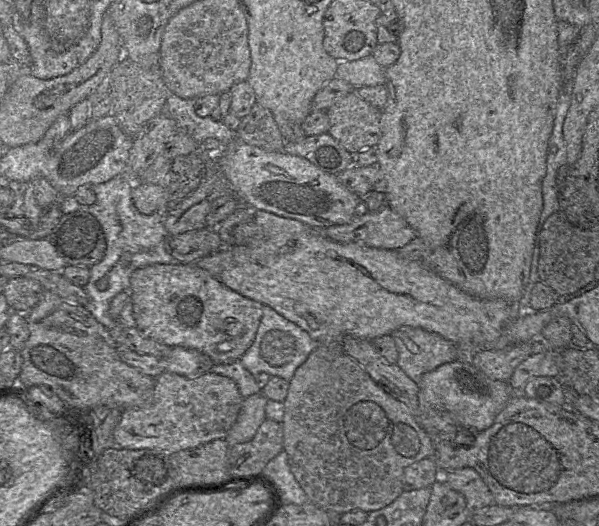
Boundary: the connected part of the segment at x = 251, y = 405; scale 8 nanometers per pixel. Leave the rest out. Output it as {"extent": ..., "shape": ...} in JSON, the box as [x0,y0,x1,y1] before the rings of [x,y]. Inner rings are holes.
{"extent":[227,392,268,446],"shape":[[[260,392],[244,398],[238,417],[227,433],[228,446],[251,441],[265,419],[265,406],[268,399]]]}

